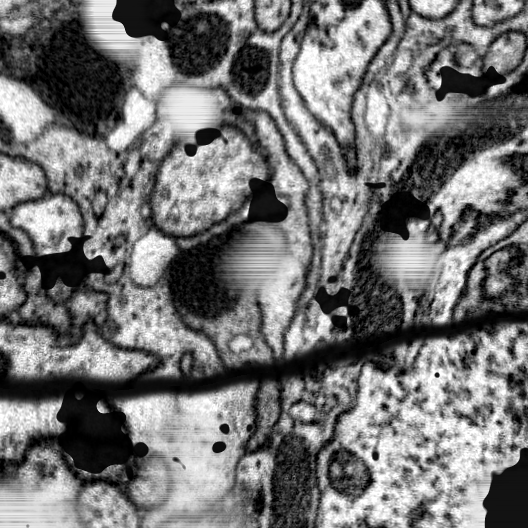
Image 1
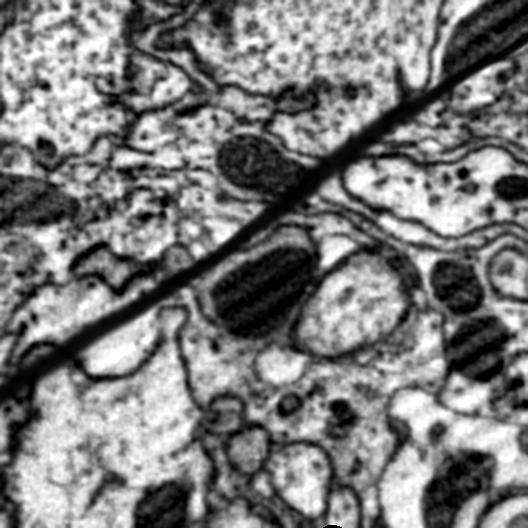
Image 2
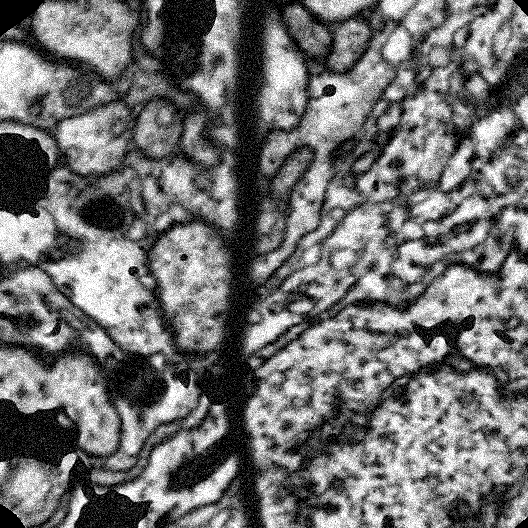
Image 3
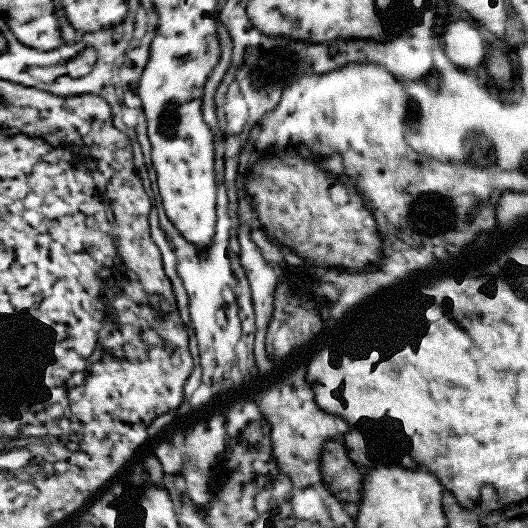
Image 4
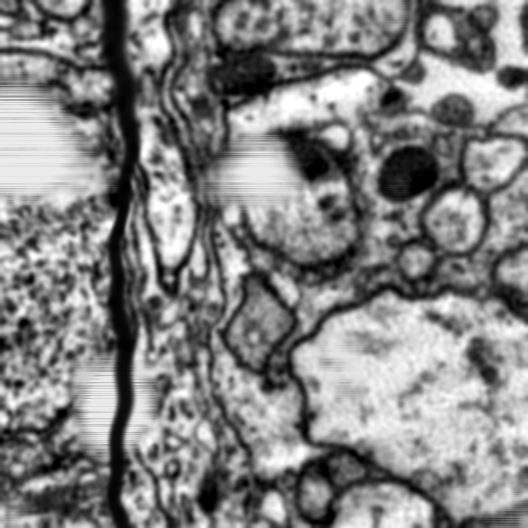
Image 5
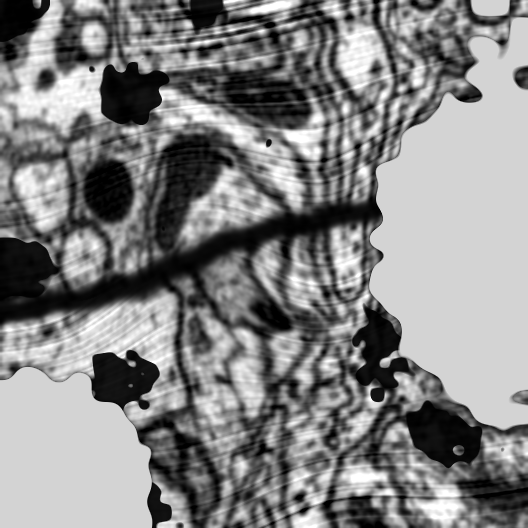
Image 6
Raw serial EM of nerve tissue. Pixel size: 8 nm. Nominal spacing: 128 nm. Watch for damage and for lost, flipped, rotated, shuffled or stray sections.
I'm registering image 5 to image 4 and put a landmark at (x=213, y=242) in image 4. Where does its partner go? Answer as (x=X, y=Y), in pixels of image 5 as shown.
(x=195, y=224)

